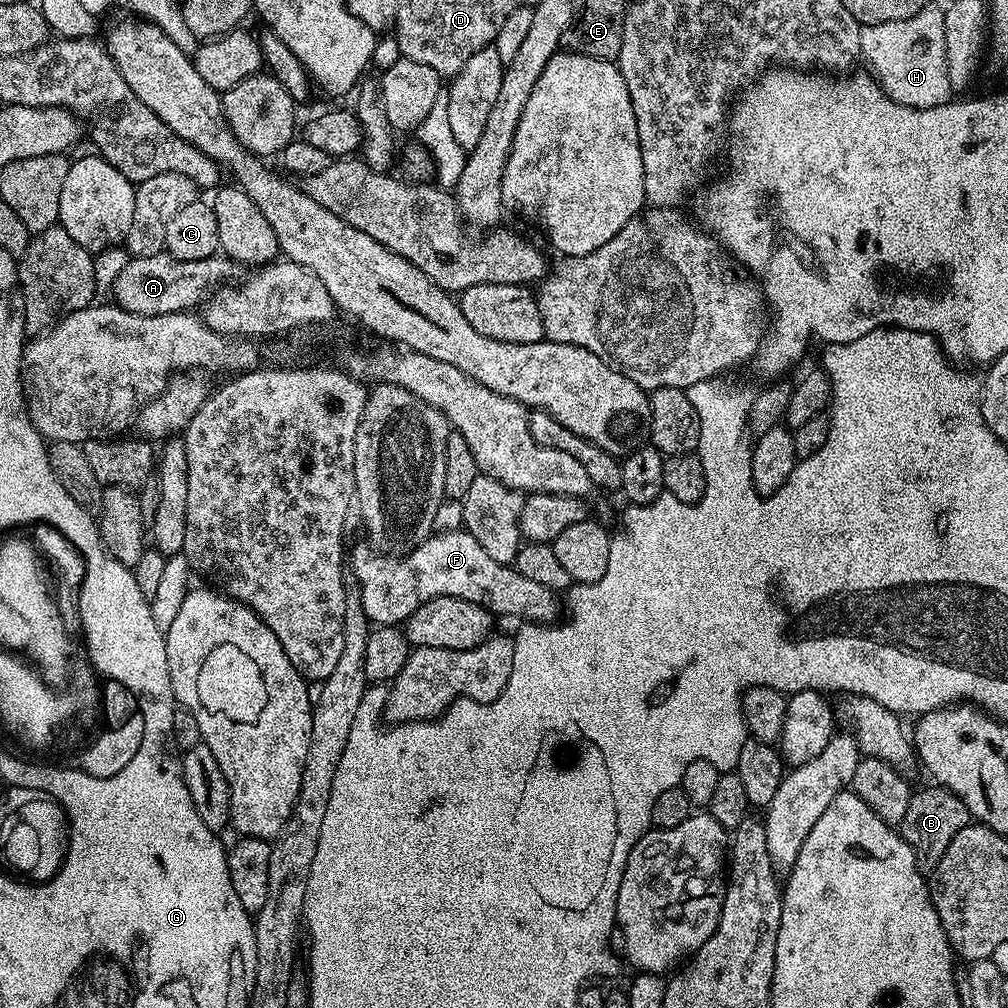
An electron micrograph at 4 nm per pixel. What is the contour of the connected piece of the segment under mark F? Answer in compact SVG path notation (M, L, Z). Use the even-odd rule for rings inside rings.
M467 530L436 532L399 558L387 555L375 556L364 544L350 552L350 572L356 575L356 584L360 587L360 605L376 626L403 625L408 616L432 596L462 598L488 609L497 617L517 616L517 621L534 624L549 625L562 612L562 600L557 593L530 578L522 578L512 564L494 562L494 558L482 550L482 542Z

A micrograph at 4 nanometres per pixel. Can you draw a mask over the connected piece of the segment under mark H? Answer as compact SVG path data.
M929 6L923 8L918 10L918 14L914 14L914 18L902 18L898 22L878 22L877 24L863 25L860 29L860 55L865 61L868 59L868 64L872 67L870 69L871 75L880 83L881 90L894 102L911 108L933 108L934 106L942 106L949 103L950 96L947 96L947 94L949 95L953 89L950 86L950 78L946 70L946 22L944 21L943 7L938 6L938 8L935 8L935 6Z

